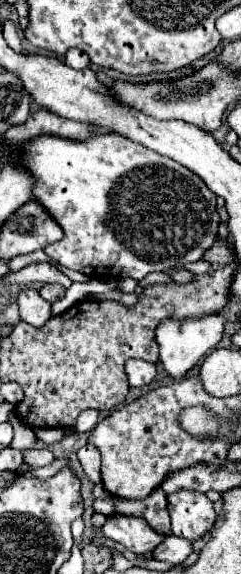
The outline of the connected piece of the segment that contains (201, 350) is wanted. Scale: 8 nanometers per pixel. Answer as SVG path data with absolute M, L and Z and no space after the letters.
M211 313L205 317L187 317L187 319L175 319L169 317L157 327L157 343L159 343L159 361L163 363L165 371L181 379L189 369L193 369L207 353L213 349L221 337L223 337L225 317L221 313Z

